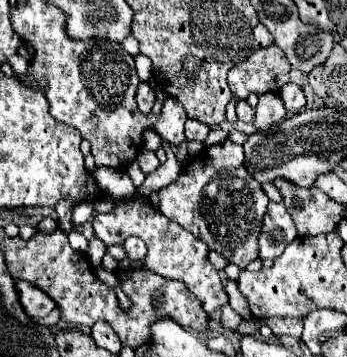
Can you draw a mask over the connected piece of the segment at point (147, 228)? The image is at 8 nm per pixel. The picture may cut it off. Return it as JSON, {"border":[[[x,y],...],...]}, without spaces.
{"border":[[[136,195],[126,201],[120,201],[118,207],[114,207],[110,213],[96,215],[92,225],[94,225],[96,237],[102,239],[106,245],[120,245],[130,235],[140,237],[148,247],[144,265],[150,271],[156,271],[158,275],[166,279],[184,281],[188,289],[202,301],[202,307],[206,313],[212,313],[214,309],[220,309],[222,305],[228,303],[228,295],[226,295],[220,275],[214,271],[212,263],[208,261],[208,247],[202,241],[198,241],[190,231],[184,231],[184,227],[168,221],[162,213],[158,213],[152,207],[150,199]]]}

